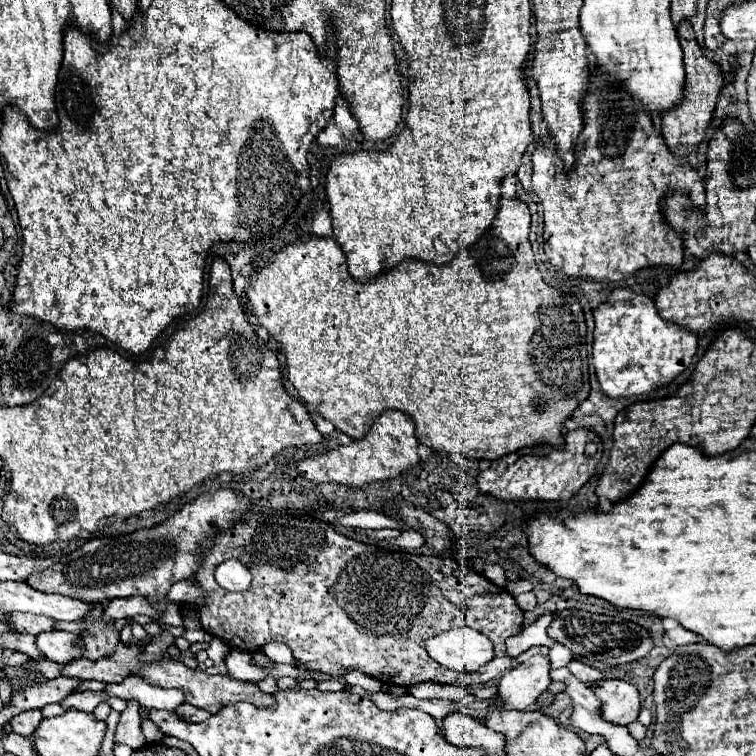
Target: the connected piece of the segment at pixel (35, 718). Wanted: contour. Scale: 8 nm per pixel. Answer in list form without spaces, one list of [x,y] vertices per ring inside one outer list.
[[[32,709],[32,711],[24,711],[22,715],[16,715],[10,725],[12,725],[12,731],[18,733],[18,735],[24,735],[24,737],[30,737],[34,733],[34,729],[38,727],[38,723],[42,721],[42,713],[38,709]]]

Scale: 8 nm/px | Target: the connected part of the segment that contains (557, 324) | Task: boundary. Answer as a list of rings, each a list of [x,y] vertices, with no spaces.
[[[502,197],[498,203],[498,213],[494,217],[494,223],[490,225],[490,231],[486,231],[486,235],[482,235],[482,239],[478,239],[474,247],[466,247],[466,251],[460,251],[450,263],[438,267],[438,265],[422,263],[418,259],[404,259],[402,265],[386,273],[380,273],[368,283],[354,281],[354,277],[350,277],[344,251],[332,237],[312,235],[306,243],[294,241],[286,245],[282,251],[272,255],[270,263],[260,267],[250,277],[246,285],[248,307],[252,315],[258,317],[260,325],[268,331],[270,339],[274,339],[284,351],[286,365],[288,365],[288,381],[294,385],[300,399],[312,405],[338,431],[346,433],[352,439],[364,437],[366,431],[370,429],[368,425],[372,425],[374,419],[382,411],[398,409],[398,411],[408,413],[412,421],[416,423],[416,435],[420,443],[428,445],[430,449],[444,449],[446,453],[460,453],[464,457],[494,461],[518,449],[534,447],[542,443],[562,447],[564,421],[578,409],[578,405],[590,393],[588,361],[586,361],[586,355],[588,355],[586,353],[586,323],[584,323],[582,305],[576,295],[570,297],[570,301],[566,301],[564,295],[560,295],[554,287],[544,283],[536,267],[536,261],[534,261],[534,253],[528,241],[528,231],[530,231],[528,205],[520,199]]]

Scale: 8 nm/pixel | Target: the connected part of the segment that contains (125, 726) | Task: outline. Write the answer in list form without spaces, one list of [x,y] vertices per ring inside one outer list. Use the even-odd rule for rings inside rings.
[[[128,703],[128,707],[122,711],[118,729],[116,729],[116,743],[126,743],[132,749],[142,749],[146,745],[146,739],[140,729],[140,705]]]

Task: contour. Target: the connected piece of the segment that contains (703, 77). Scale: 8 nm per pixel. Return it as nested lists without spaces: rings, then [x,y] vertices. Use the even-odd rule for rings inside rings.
[[[682,23],[682,27],[678,27],[678,39],[680,39],[680,45],[684,51],[684,69],[686,69],[684,99],[678,107],[664,111],[660,115],[660,127],[662,127],[662,135],[664,135],[666,145],[670,147],[670,151],[676,157],[688,157],[692,151],[698,149],[698,145],[704,139],[704,133],[710,125],[710,119],[712,119],[712,113],[716,107],[716,99],[722,89],[722,71],[714,61],[710,61],[702,53],[690,23]]]

